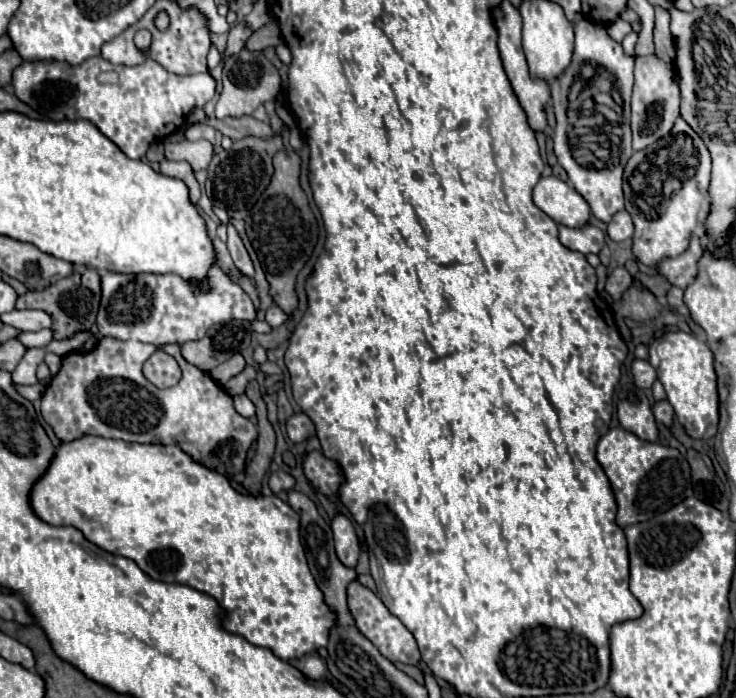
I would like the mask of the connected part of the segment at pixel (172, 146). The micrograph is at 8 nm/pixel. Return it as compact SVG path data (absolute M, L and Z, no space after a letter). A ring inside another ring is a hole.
M200 139L196 143L164 143L164 157L170 161L188 161L196 173L208 167L212 159L212 145L206 139Z

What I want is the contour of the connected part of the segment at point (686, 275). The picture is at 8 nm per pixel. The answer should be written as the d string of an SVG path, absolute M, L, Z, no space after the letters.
M694 235L690 247L678 255L676 259L666 259L660 263L660 273L668 277L668 281L680 289L686 289L694 283L698 275L698 261L702 255L702 247L698 243L698 235Z

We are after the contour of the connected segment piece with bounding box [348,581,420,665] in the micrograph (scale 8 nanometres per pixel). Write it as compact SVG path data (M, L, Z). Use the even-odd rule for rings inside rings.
M358 581L350 583L348 605L350 605L352 615L356 617L356 623L358 623L358 629L362 631L362 635L368 637L382 651L382 655L386 655L386 659L402 661L402 663L408 663L408 665L418 665L420 663L420 653L418 653L418 647L416 647L416 641L414 641L412 633L402 625L402 621L396 615L392 615L388 611L388 607L370 589L360 585Z

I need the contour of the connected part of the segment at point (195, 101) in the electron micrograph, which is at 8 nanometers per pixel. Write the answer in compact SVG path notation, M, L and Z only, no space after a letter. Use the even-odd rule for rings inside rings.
M102 57L86 59L76 67L64 61L22 63L22 67L14 71L12 85L18 99L28 103L34 111L44 113L48 119L78 121L80 117L94 123L130 159L144 159L152 141L178 131L186 115L196 107L204 107L216 93L216 79L210 71L174 75L152 59L136 67L126 67L112 65ZM106 71L118 73L118 83L102 83L100 75Z

